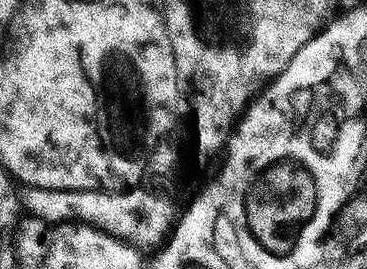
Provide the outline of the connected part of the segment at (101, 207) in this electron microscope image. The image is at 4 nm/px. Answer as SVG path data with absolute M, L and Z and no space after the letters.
M28 187L22 192L21 202L26 214L32 219L40 219L48 225L88 225L96 227L107 235L121 239L132 246L150 253L151 250L162 248L171 239L177 227L177 220L181 211L175 208L173 198L154 190L124 189L122 191L70 191L69 189L41 189L40 187Z

